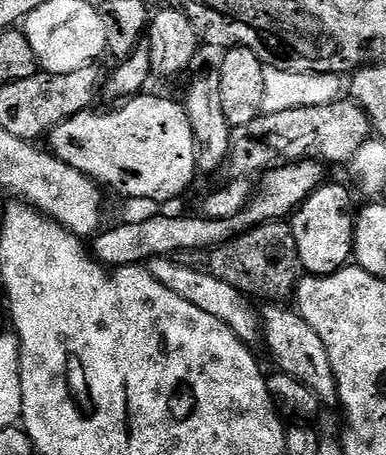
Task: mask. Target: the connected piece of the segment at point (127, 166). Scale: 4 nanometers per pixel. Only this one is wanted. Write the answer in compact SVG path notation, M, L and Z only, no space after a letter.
M139 95L131 97L119 109L114 109L111 113L94 113L95 111L87 111L78 113L74 117L70 117L66 121L59 123L55 129L51 129L48 134L49 152L59 157L64 163L68 163L76 171L80 171L86 177L90 177L99 186L111 185L116 192L122 197L135 197L138 201L170 201L173 197L178 197L190 184L193 183L194 177L199 176L198 172L198 144L192 135L192 123L188 123L188 115L186 114L185 104L173 101L170 97L146 97L147 95Z

